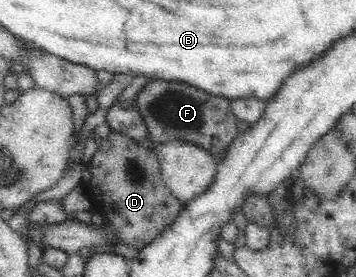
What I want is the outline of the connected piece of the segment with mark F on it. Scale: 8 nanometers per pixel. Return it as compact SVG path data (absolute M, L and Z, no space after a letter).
M150 80L137 91L132 106L142 118L149 143L191 143L211 153L217 161L224 159L226 151L241 133L237 125L240 120L232 112L231 100L215 96L186 82Z

